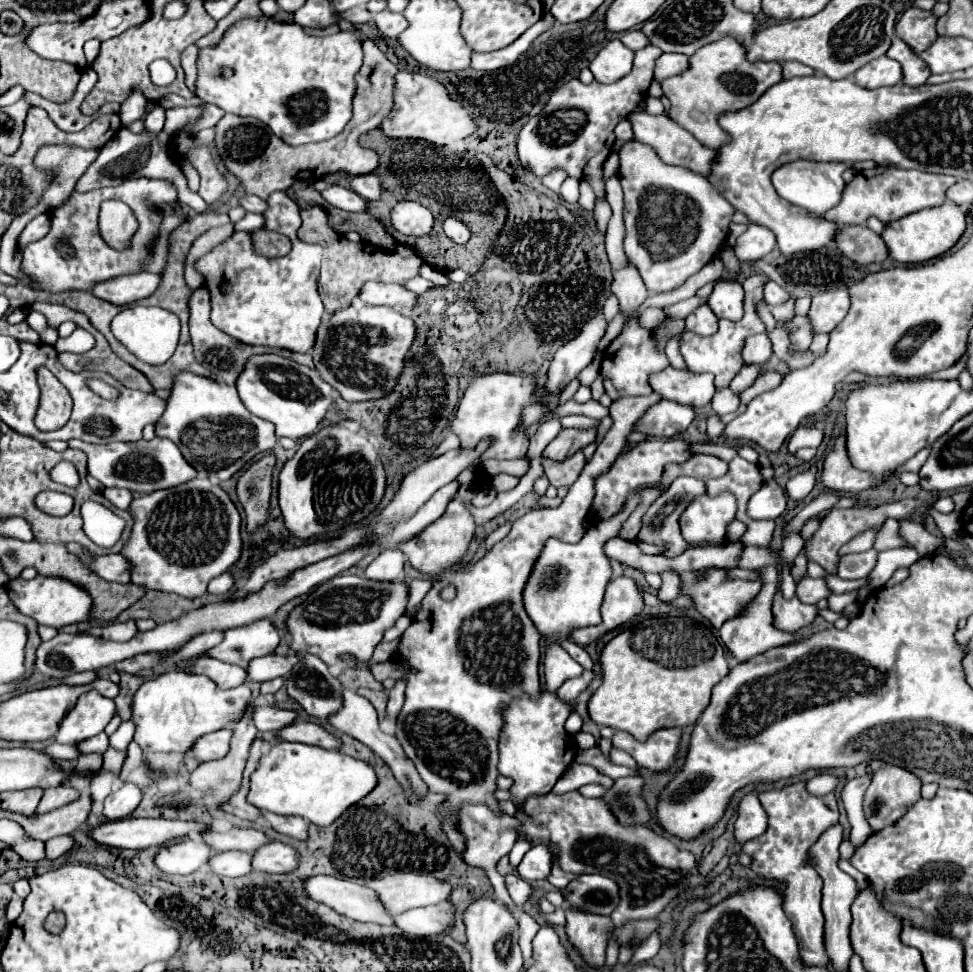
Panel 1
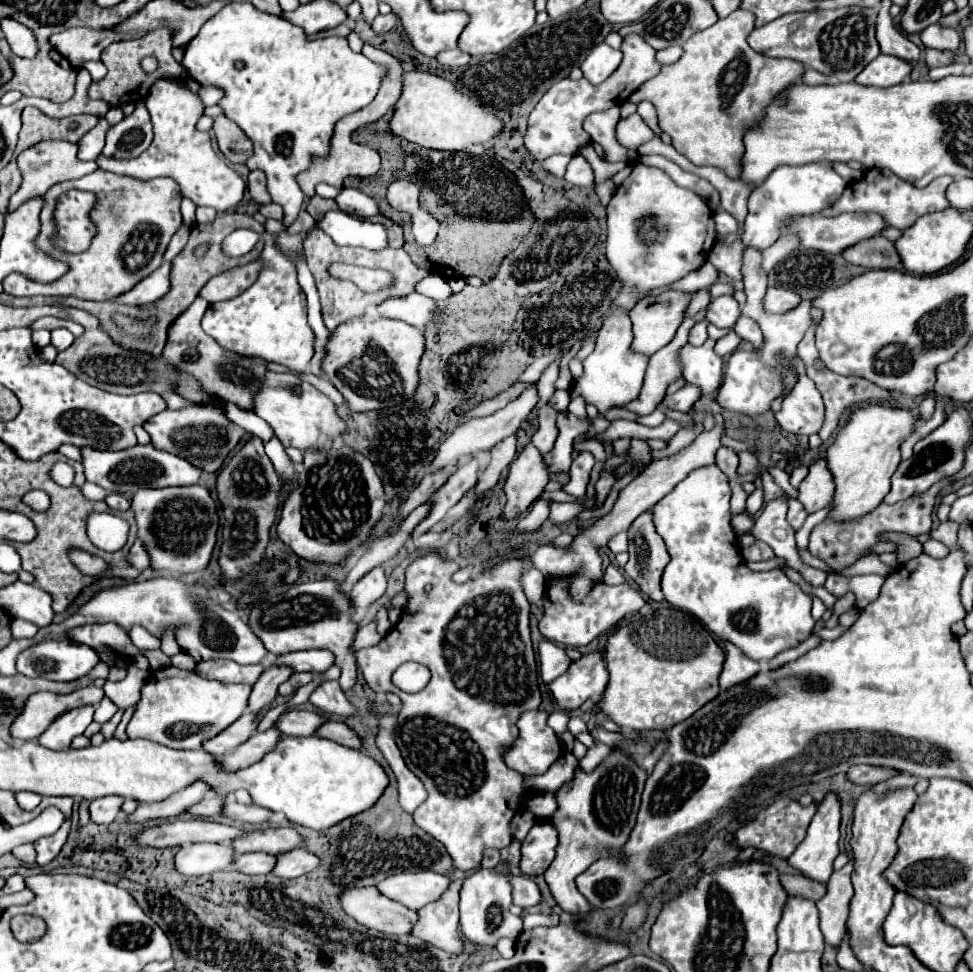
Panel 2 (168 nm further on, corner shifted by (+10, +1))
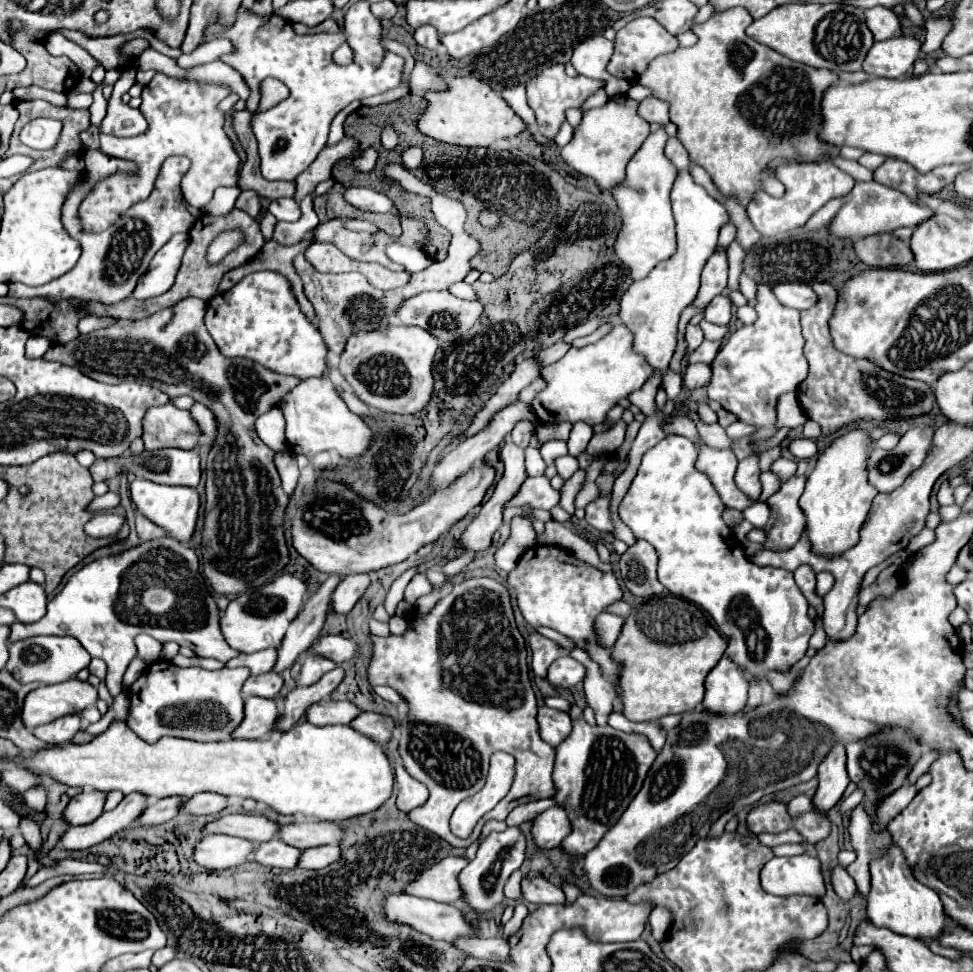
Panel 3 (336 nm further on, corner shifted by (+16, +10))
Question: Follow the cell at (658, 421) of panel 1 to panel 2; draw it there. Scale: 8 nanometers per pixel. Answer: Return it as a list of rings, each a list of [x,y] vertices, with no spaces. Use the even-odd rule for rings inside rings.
[[[686,383],[686,385],[680,387],[676,393],[666,395],[660,407],[662,407],[662,409],[674,407],[674,409],[678,409],[678,411],[690,411],[700,397],[702,397],[702,391],[698,391],[698,387],[694,387],[692,383]]]

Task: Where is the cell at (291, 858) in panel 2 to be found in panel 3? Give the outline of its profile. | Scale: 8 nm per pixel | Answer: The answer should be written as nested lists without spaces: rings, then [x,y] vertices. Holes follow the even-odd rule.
[[[324,844],[324,846],[316,846],[316,848],[306,848],[302,850],[300,858],[298,858],[298,868],[324,868],[328,864],[332,864],[334,860],[340,858],[340,848],[338,844]]]

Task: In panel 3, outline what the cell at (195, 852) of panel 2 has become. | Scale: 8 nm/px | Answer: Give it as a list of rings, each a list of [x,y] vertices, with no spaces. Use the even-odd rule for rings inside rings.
[[[210,834],[196,842],[192,860],[204,868],[232,868],[248,862],[252,850],[252,844],[244,838]]]

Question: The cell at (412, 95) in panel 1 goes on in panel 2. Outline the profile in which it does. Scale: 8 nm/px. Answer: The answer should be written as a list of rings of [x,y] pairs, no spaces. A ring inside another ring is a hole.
[[[412,71],[404,75],[404,91],[400,101],[394,105],[390,129],[394,135],[428,149],[460,151],[468,145],[482,146],[494,139],[504,129],[504,123],[486,111],[476,99],[456,91],[456,85],[448,79],[432,73]]]

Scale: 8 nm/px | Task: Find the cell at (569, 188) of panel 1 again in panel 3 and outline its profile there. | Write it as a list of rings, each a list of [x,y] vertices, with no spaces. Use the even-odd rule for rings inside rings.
[[[616,96],[608,100],[606,106],[584,112],[582,124],[574,130],[572,142],[562,148],[564,162],[576,172],[594,178],[602,188],[612,188],[616,182],[622,182],[628,158],[632,158],[632,154],[648,136],[648,124],[638,116],[636,108],[636,100],[628,96]]]

